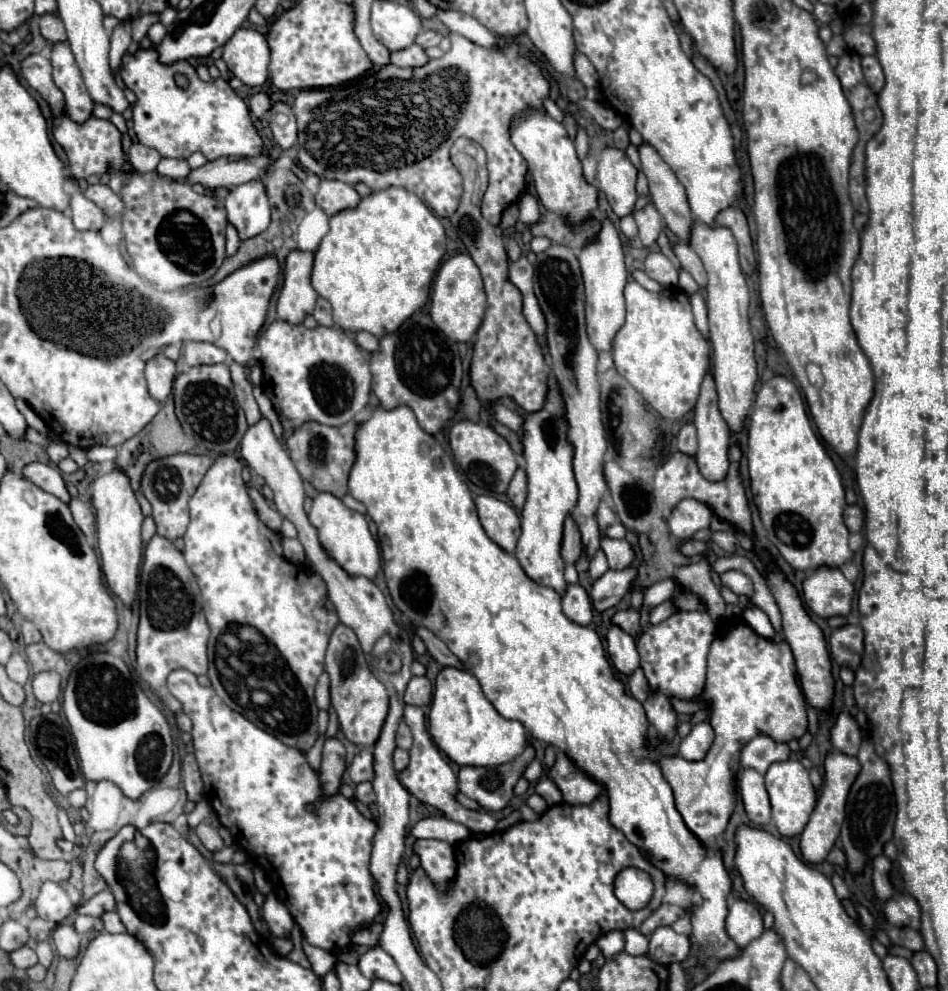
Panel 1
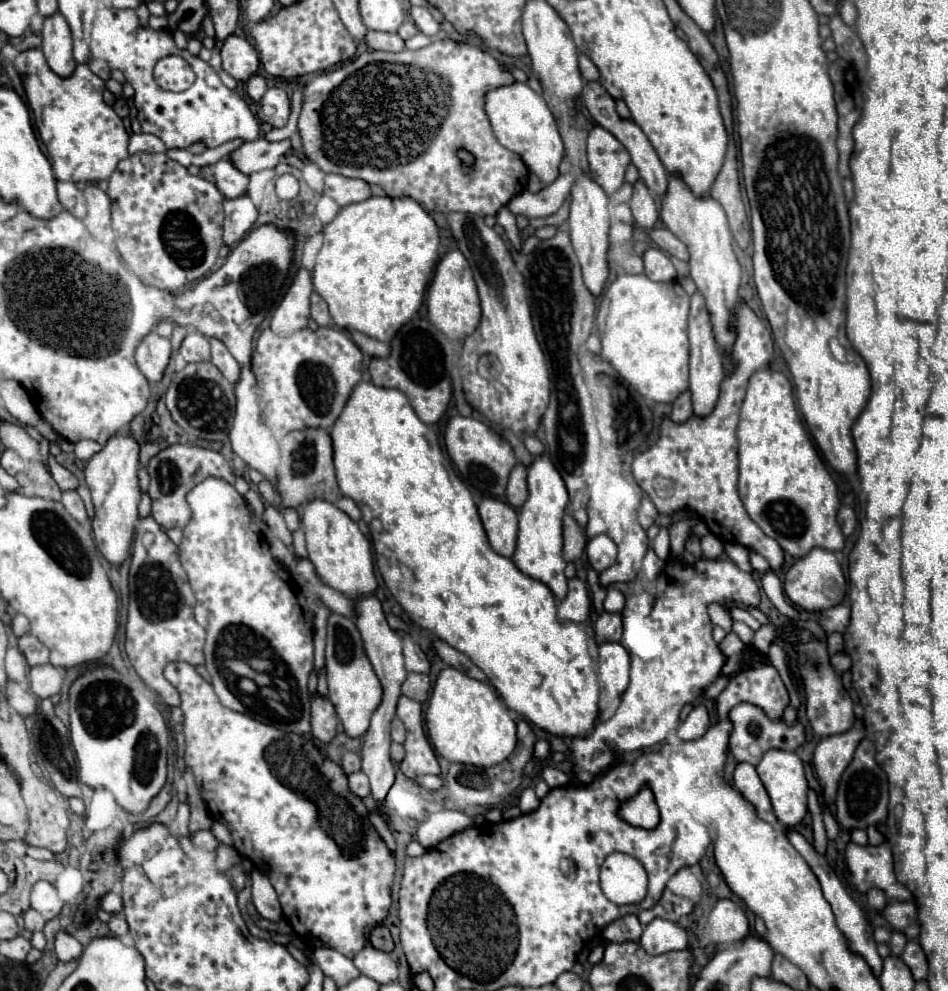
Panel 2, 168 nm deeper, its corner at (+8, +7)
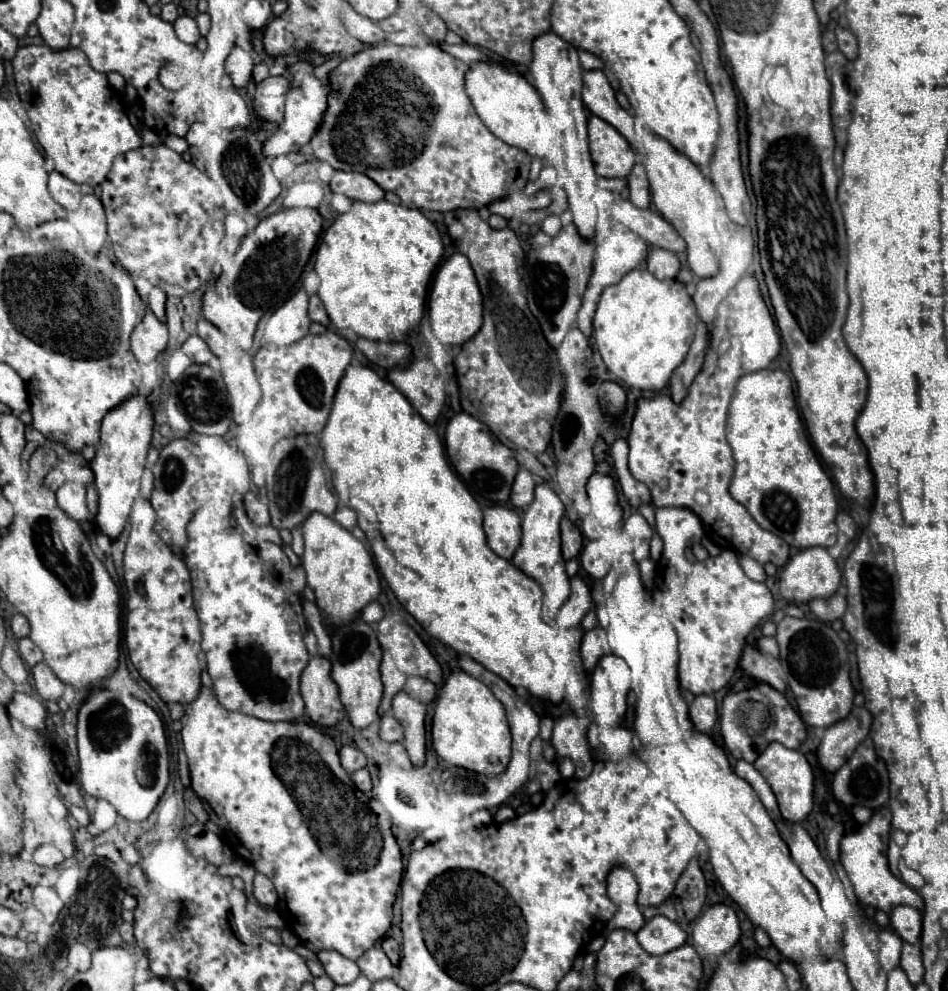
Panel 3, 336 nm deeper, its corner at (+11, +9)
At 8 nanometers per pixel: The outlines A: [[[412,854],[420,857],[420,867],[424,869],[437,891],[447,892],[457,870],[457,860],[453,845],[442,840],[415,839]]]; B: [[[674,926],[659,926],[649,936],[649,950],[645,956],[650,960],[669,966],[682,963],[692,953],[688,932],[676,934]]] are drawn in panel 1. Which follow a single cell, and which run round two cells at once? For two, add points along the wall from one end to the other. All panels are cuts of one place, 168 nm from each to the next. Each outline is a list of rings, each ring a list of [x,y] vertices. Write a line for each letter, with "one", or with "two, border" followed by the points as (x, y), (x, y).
A: one
B: one

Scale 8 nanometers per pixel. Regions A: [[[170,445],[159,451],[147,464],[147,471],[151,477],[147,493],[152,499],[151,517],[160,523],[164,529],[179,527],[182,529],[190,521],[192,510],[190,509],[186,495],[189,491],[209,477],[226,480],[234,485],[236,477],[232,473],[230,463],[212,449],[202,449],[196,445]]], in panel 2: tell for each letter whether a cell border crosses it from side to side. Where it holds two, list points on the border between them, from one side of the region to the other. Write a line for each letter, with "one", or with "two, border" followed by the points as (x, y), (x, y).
A: one

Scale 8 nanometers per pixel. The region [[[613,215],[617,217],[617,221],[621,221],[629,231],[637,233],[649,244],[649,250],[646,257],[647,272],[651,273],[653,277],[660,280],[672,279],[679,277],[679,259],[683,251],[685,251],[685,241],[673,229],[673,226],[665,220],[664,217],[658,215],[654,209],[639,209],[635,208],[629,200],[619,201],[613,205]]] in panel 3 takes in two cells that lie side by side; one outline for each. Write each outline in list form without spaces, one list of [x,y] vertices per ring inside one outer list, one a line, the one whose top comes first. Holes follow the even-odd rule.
[[[625,200],[614,203],[613,215],[629,231],[647,241],[649,247],[661,247],[679,256],[683,255],[681,251],[686,252],[683,238],[654,209],[635,208],[629,200]]]
[[[649,247],[646,257],[647,272],[660,280],[679,277],[679,255],[661,247]]]

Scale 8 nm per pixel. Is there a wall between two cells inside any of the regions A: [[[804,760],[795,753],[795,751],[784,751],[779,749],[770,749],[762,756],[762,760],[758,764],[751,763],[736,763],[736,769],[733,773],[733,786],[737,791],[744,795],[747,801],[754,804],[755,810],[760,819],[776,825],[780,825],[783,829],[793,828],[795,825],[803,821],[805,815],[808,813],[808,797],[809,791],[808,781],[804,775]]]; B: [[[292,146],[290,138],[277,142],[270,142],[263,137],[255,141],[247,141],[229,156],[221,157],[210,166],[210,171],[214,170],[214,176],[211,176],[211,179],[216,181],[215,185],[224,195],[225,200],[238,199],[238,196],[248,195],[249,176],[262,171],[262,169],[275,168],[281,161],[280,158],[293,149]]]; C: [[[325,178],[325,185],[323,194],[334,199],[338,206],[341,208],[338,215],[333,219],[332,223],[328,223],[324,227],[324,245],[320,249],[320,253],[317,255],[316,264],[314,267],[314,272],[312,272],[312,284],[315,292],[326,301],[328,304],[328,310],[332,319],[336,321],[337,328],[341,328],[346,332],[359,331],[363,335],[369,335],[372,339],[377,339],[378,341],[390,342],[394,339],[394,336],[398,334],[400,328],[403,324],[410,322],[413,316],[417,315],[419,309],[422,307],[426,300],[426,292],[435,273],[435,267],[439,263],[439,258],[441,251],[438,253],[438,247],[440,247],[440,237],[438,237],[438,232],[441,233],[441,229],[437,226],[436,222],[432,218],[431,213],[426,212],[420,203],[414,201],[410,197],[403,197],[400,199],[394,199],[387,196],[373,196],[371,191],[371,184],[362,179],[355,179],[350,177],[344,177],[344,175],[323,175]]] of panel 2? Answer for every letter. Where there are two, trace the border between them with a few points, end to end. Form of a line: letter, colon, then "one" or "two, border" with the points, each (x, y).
A: two, border (755, 765), (755, 770), (768, 795), (769, 803), (773, 808), (777, 822)
B: two, border (229, 155), (231, 161), (248, 176)
C: two, border (372, 196), (358, 202), (345, 204), (341, 208)

